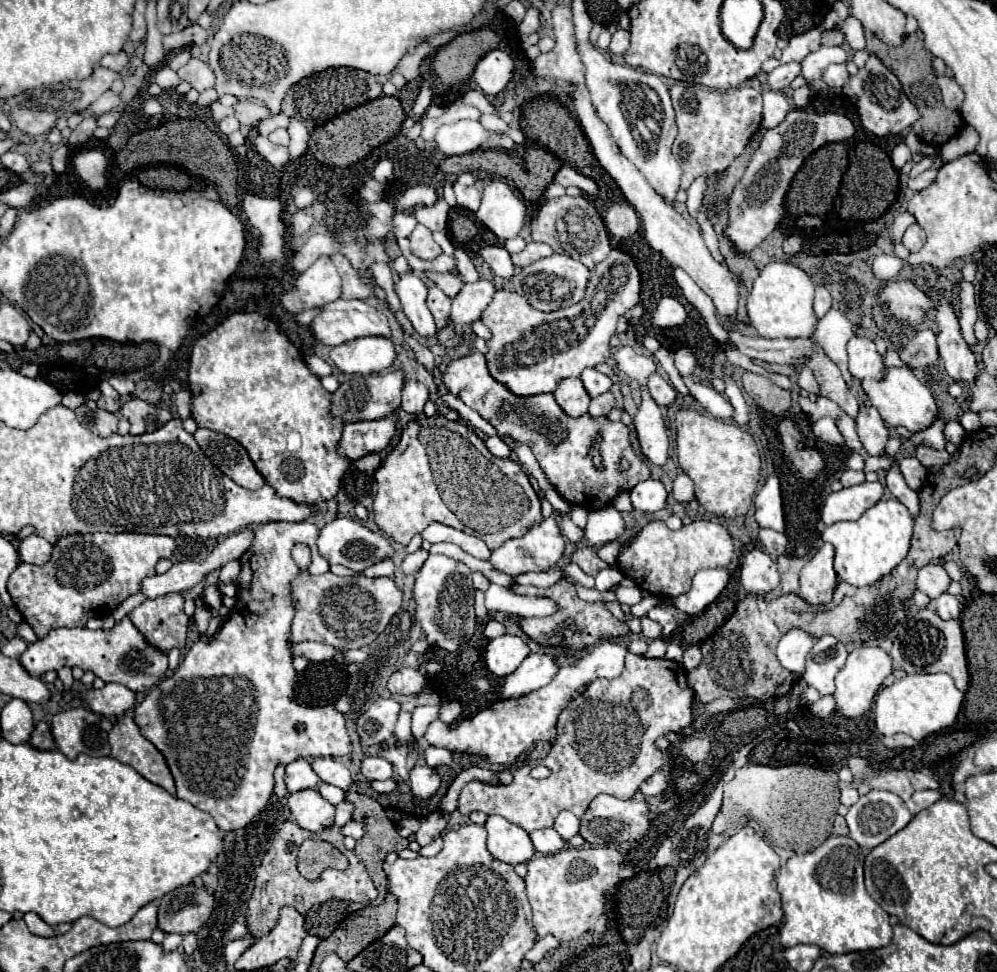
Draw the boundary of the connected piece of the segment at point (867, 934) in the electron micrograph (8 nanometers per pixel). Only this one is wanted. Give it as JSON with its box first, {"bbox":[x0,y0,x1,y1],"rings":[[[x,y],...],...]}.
{"bbox":[776,837,892,955],"rings":[[[828,837],[816,851],[794,855],[782,865],[780,875],[776,879],[786,917],[784,927],[780,931],[782,947],[812,943],[824,949],[826,953],[836,955],[836,953],[878,949],[878,947],[886,947],[886,943],[892,941],[890,915],[864,889],[864,863],[860,857],[864,855],[850,837]]]}

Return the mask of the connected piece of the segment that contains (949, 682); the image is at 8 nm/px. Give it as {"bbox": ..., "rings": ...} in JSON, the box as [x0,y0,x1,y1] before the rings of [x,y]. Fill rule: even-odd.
{"bbox":[874,673,964,741],"rings":[[[946,673],[906,675],[894,681],[894,685],[880,689],[880,693],[876,695],[876,705],[874,705],[876,729],[882,735],[906,733],[920,741],[944,727],[950,727],[958,717],[962,699],[964,699],[964,693],[956,689],[954,679]]]}

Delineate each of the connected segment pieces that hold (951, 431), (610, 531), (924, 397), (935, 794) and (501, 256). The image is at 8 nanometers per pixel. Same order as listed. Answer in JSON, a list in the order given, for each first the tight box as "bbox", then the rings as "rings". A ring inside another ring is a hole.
[{"bbox":[944,421,966,443],"rings":[[[946,421],[944,434],[948,442],[962,443],[966,431],[962,429],[962,425],[958,421]]]},{"bbox":[584,505,624,547],"rings":[[[608,505],[604,509],[596,509],[588,513],[588,523],[584,527],[584,539],[588,541],[588,545],[592,547],[600,547],[608,541],[614,541],[622,535],[624,531],[624,521],[620,517],[620,513]]]},{"bbox":[848,337,942,431],"rings":[[[854,337],[848,343],[848,369],[852,377],[860,379],[870,403],[878,409],[882,419],[892,427],[906,427],[908,431],[922,431],[930,427],[938,417],[942,417],[942,409],[938,407],[934,395],[928,385],[924,385],[910,369],[906,367],[906,383],[902,379],[886,379],[884,359],[876,353],[876,345],[866,337]],[[888,413],[888,415],[884,415]]]},{"bbox":[908,791,942,815],"rings":[[[916,791],[908,801],[908,809],[912,811],[912,815],[916,815],[916,813],[928,809],[930,805],[934,805],[940,799],[942,799],[940,791]]]},{"bbox":[480,245,514,279],"rings":[[[496,245],[484,247],[484,249],[480,251],[480,255],[482,255],[482,259],[490,265],[492,273],[494,273],[496,277],[510,279],[510,277],[514,275],[512,259],[510,259],[510,255],[508,255],[508,251],[506,251],[504,247],[496,247]]]}]

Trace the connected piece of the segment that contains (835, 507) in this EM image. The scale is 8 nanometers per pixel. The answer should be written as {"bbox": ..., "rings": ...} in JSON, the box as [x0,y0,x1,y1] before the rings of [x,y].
{"bbox":[822,483,884,525],"rings":[[[860,483],[838,493],[830,493],[822,507],[822,523],[834,525],[838,521],[856,521],[868,507],[878,503],[884,495],[884,487],[876,483]]]}

